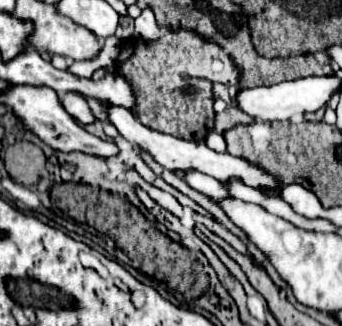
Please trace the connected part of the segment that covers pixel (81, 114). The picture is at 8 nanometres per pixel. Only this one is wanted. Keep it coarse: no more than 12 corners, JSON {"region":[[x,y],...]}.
{"region":[[79,93],[61,97],[65,111],[79,123],[93,123],[87,101]]}

